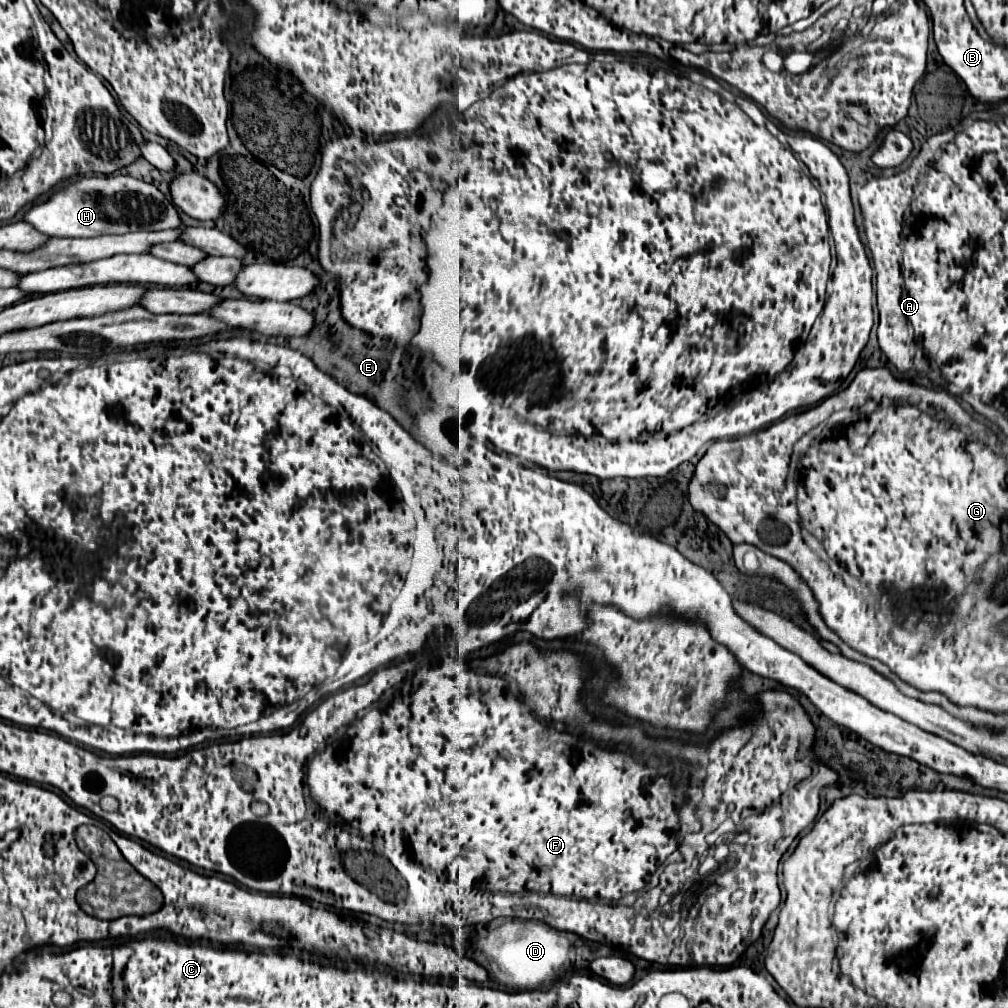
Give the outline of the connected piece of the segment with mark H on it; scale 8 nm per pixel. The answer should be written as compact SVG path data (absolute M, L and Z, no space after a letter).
M130 175L80 177L78 181L56 191L48 201L28 209L24 213L24 221L48 237L98 237L106 233L122 235L138 229L162 231L182 225L176 207L154 185Z

